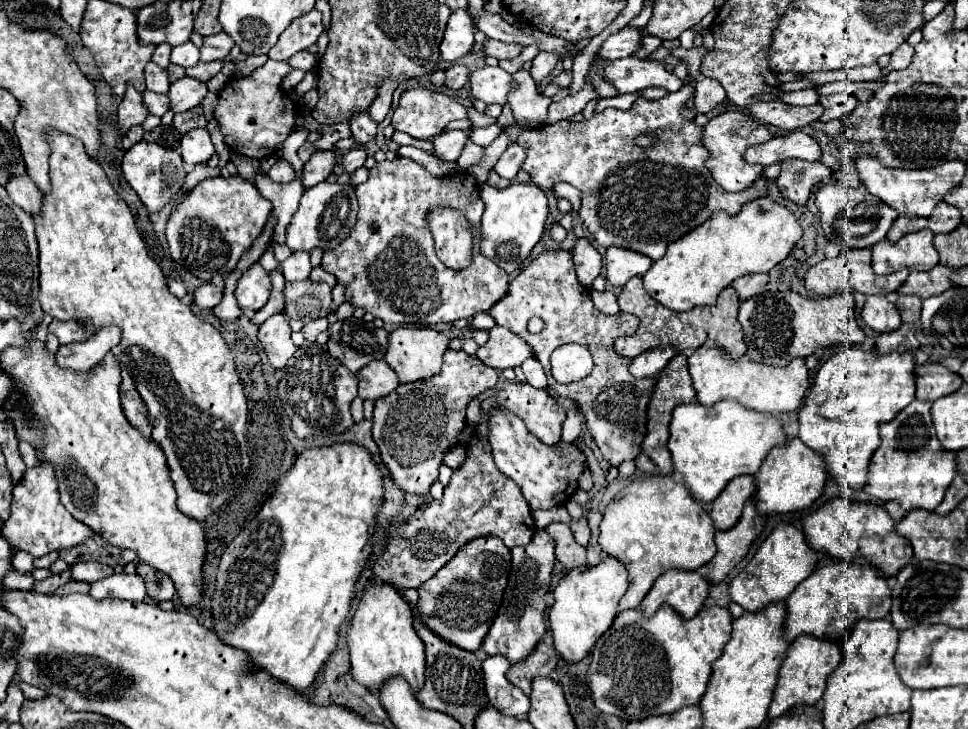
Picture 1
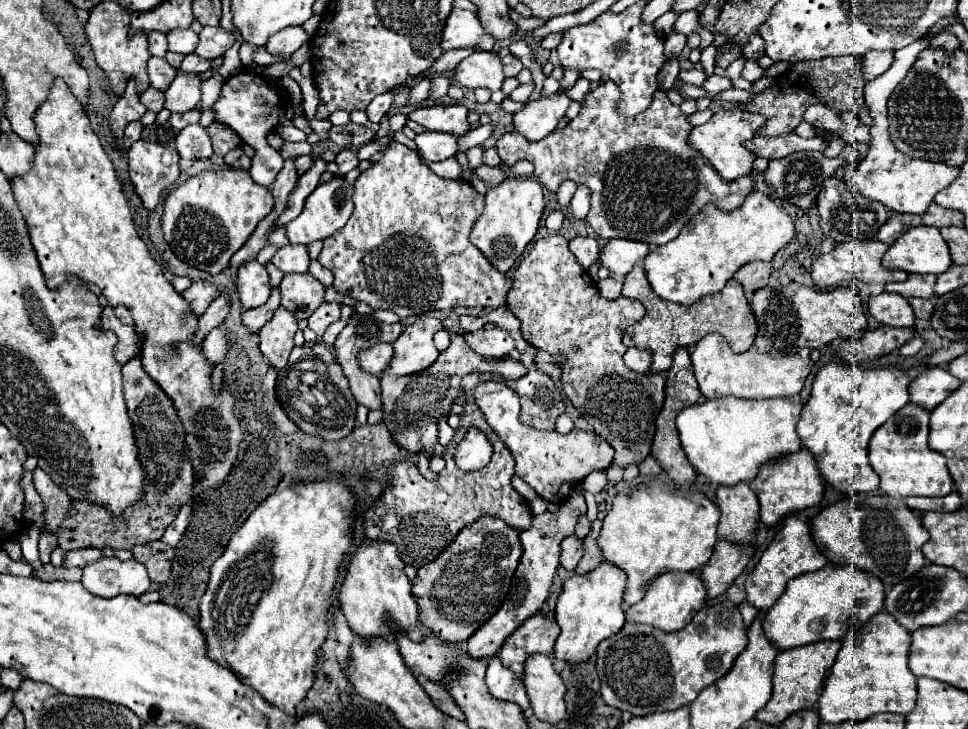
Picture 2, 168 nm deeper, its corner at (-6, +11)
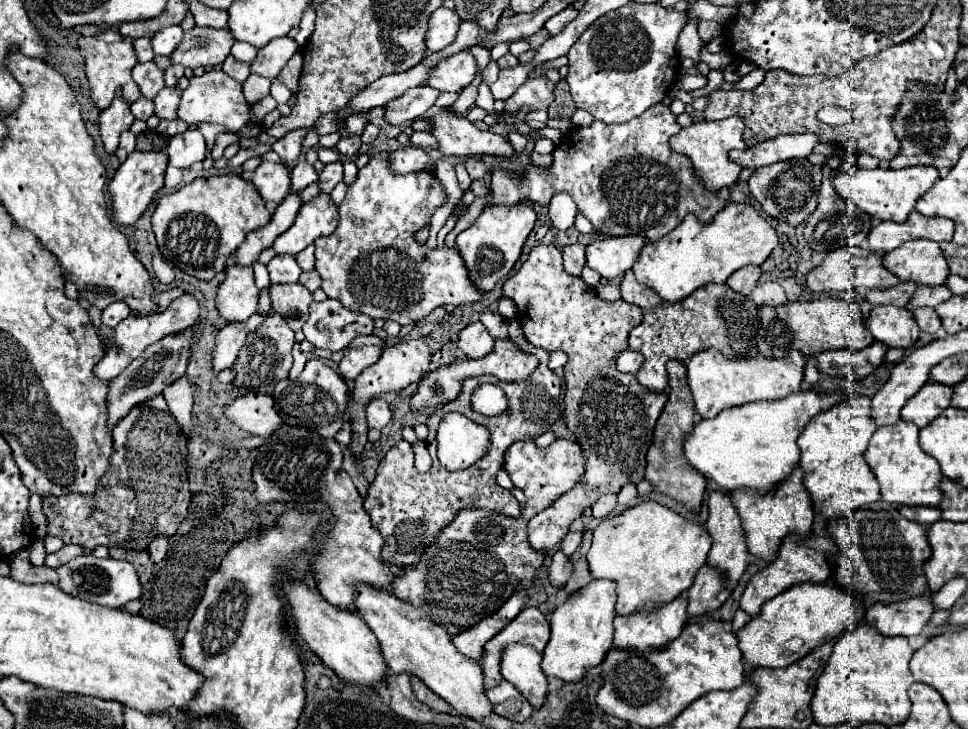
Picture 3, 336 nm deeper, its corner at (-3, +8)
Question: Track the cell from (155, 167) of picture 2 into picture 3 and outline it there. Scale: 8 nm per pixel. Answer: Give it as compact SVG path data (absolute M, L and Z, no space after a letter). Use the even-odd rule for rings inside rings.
M131 152L127 160L117 168L113 180L109 182L109 194L113 198L113 210L115 218L123 226L133 226L141 214L151 204L153 196L163 188L165 180L165 168L167 168L167 156L163 152Z

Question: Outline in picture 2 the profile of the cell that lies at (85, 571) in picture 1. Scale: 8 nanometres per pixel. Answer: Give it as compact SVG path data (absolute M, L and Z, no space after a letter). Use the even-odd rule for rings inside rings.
M94 547L66 551L64 553L64 567L84 567L90 561L98 561L98 557L102 557L102 553L100 553L100 549L94 549Z

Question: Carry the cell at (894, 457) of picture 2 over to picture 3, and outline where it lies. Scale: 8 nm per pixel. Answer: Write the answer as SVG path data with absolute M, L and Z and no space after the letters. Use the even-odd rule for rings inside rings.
M897 420L891 426L879 428L869 440L869 448L865 450L865 462L873 470L881 498L889 504L907 504L907 506L937 506L943 498L939 488L941 484L941 468L935 458L925 454L917 440L919 428L907 420Z

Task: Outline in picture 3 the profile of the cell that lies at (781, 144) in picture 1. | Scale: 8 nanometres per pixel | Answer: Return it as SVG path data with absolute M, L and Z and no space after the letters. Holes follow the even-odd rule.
M787 134L759 142L745 150L731 150L729 158L743 168L761 168L781 160L807 158L817 144L819 138L815 134Z

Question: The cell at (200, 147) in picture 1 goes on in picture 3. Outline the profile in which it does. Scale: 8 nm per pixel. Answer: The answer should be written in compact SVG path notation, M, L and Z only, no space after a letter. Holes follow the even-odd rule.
M187 130L183 134L177 134L169 140L167 156L169 164L177 168L189 168L195 162L205 160L205 140L199 130Z

